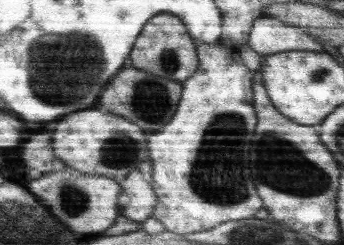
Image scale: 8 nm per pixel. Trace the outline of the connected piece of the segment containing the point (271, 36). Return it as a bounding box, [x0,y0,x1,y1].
[248,16,327,56]

